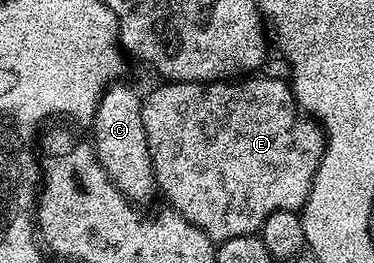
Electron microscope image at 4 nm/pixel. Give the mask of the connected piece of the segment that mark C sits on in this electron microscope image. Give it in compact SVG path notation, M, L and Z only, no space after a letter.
M114 83L101 94L101 102L97 104L97 110L91 122L93 137L91 144L93 152L96 153L99 163L103 167L105 174L115 183L115 187L126 197L128 201L142 203L149 201L154 196L158 196L159 190L157 180L153 174L153 164L151 163L151 151L147 143L147 129L143 127L143 115L141 114L142 94L136 93L129 85Z

